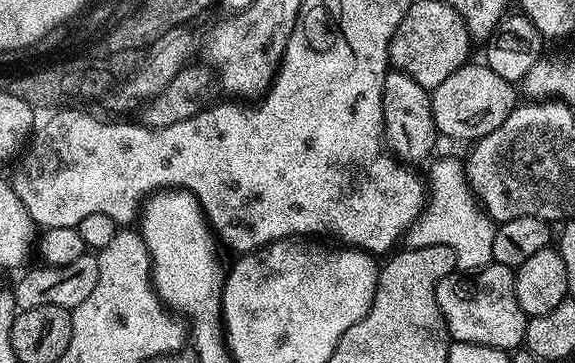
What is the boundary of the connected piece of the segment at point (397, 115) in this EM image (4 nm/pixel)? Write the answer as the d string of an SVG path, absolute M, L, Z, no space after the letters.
M396 71L386 72L381 92L381 111L383 124L383 141L394 153L396 160L421 161L433 149L433 140L438 140L439 134L433 118L433 102L430 90L424 89L415 79L405 73Z

